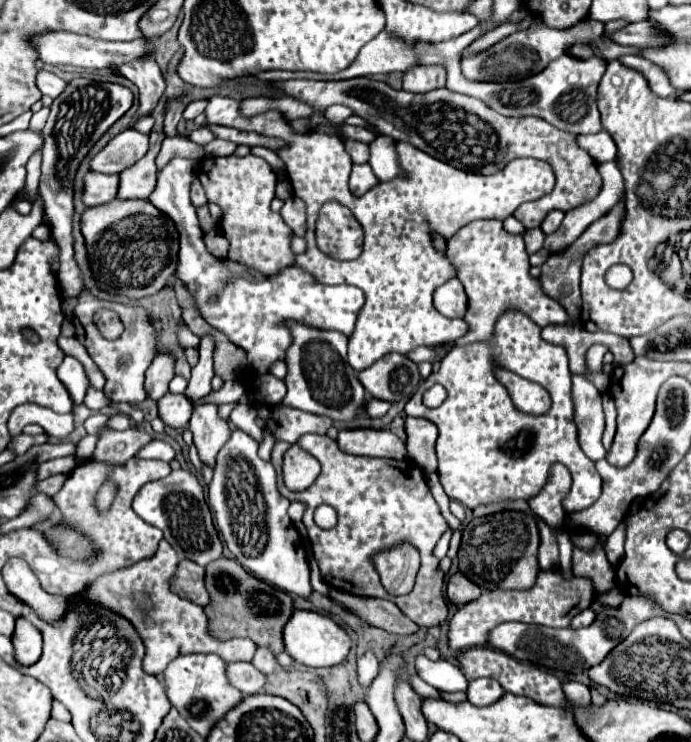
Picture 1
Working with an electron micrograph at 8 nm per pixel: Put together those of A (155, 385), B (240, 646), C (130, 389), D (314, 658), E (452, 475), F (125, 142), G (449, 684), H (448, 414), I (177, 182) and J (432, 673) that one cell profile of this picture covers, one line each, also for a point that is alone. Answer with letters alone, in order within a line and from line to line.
A
B
C
D
E H
F
G J
I

